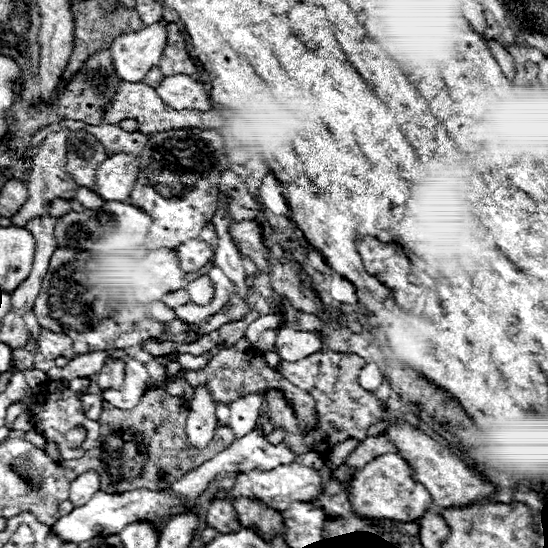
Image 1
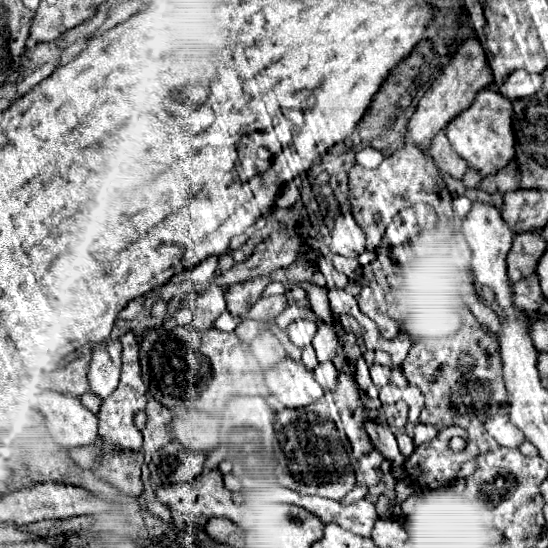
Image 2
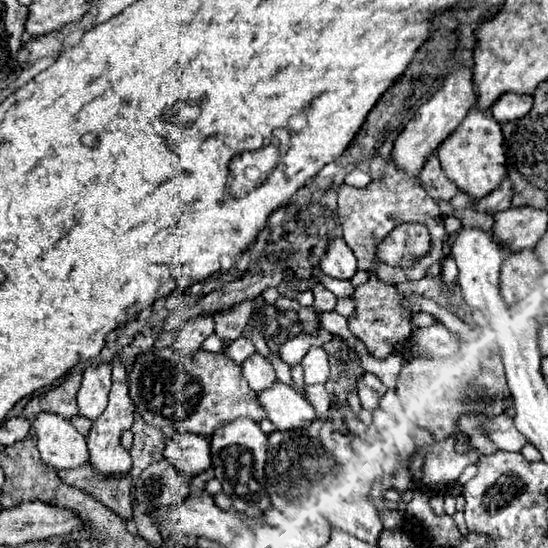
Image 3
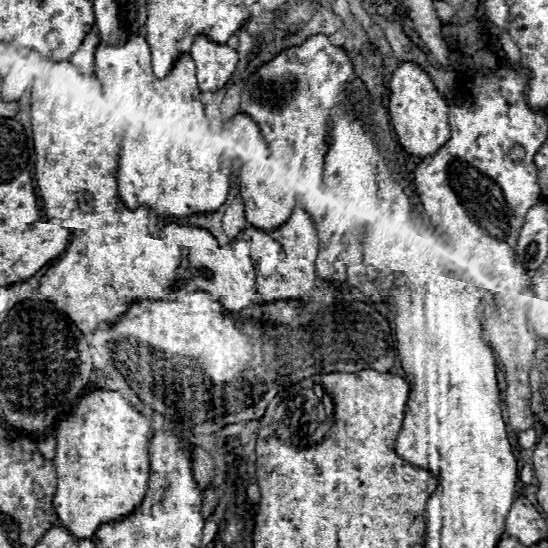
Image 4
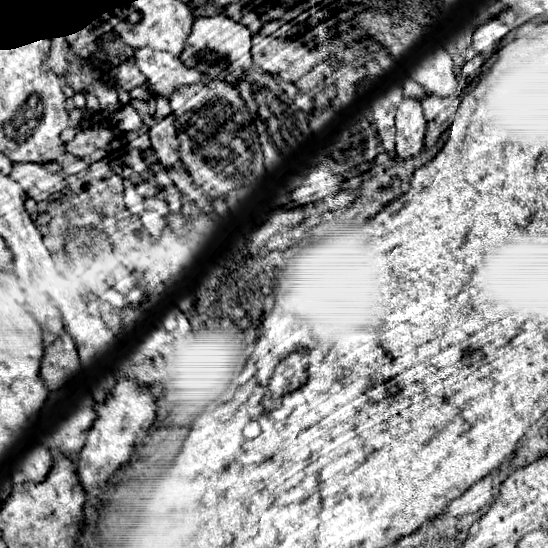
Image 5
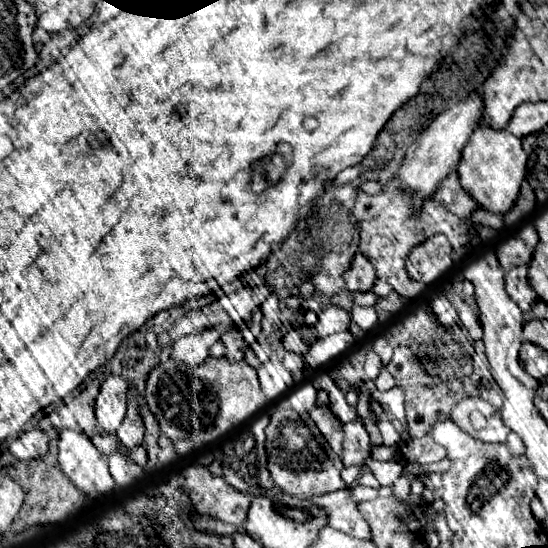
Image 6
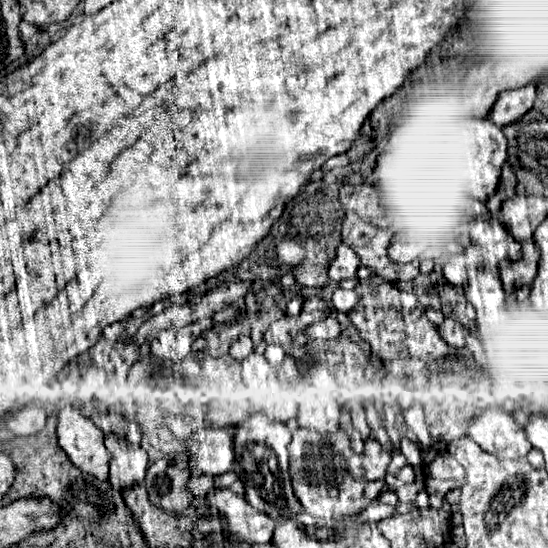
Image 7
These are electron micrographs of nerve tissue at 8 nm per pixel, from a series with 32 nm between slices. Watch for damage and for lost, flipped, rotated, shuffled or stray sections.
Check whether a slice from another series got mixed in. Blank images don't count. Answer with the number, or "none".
4

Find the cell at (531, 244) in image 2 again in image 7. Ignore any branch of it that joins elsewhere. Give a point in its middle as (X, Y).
(513, 273)

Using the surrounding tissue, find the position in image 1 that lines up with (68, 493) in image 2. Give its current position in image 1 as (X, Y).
(63, 45)

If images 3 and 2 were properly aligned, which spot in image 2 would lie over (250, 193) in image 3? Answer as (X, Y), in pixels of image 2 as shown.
(260, 174)

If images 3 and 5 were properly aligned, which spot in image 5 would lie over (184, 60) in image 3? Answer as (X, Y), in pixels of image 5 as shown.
(386, 444)

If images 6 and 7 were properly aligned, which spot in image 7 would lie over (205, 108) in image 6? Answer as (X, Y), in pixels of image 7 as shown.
(191, 103)

